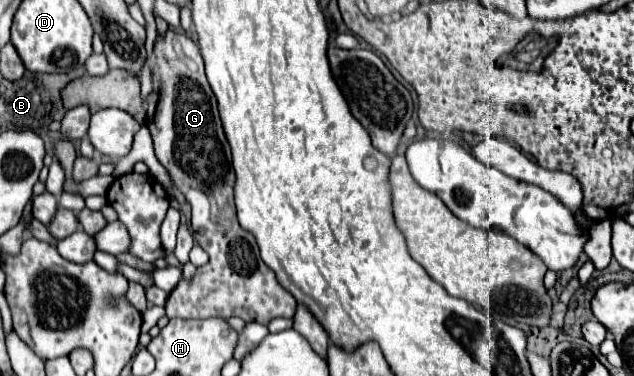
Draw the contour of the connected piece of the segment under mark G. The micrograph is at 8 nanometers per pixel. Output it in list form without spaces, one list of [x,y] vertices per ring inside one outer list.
[[[172,29],[166,35],[156,35],[154,41],[154,67],[152,67],[152,91],[146,97],[148,105],[148,119],[146,127],[150,129],[154,151],[158,161],[168,169],[176,189],[188,199],[192,205],[192,219],[190,227],[194,233],[196,243],[208,253],[210,261],[204,267],[198,267],[192,279],[182,279],[176,289],[170,293],[166,303],[168,319],[208,319],[208,317],[242,317],[244,321],[256,323],[270,323],[270,319],[284,317],[292,319],[296,311],[296,299],[288,295],[286,289],[278,283],[274,271],[262,263],[258,255],[258,243],[250,231],[244,231],[236,217],[234,207],[234,167],[230,163],[230,145],[226,143],[224,127],[220,121],[216,97],[210,89],[210,83],[204,73],[204,61],[200,55],[198,45],[184,33],[176,33]]]

